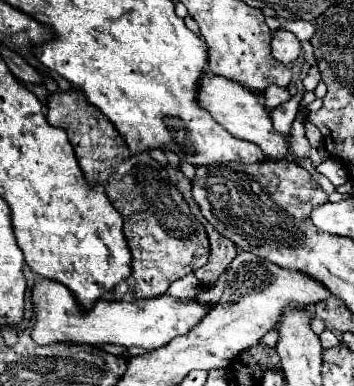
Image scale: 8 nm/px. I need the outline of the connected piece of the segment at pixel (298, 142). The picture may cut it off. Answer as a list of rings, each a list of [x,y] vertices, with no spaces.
[[[303,112],[297,114],[297,120],[293,124],[293,144],[291,150],[295,152],[295,156],[309,156],[309,140],[305,136],[305,128],[303,128]]]

